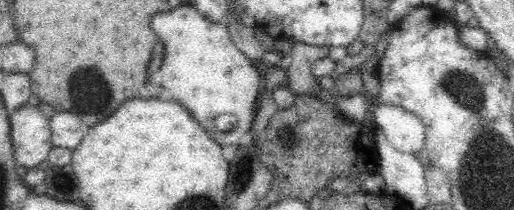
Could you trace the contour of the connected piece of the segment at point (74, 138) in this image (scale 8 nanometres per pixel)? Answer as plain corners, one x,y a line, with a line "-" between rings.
55,111
49,119
53,146
74,150
89,128
74,111

